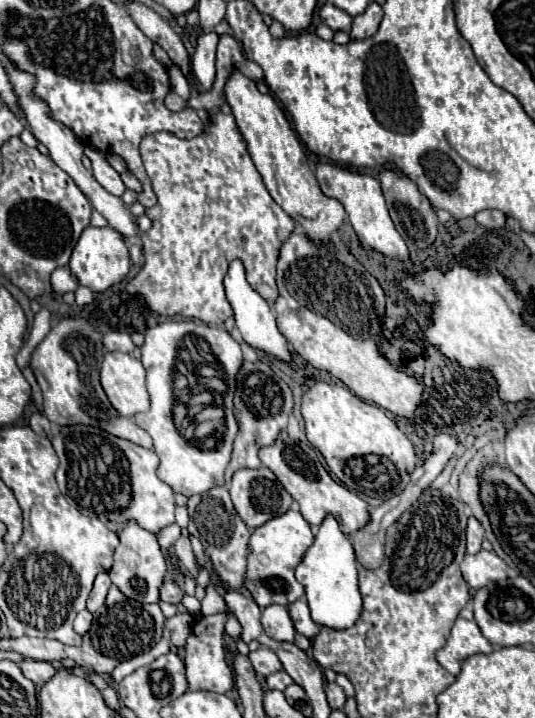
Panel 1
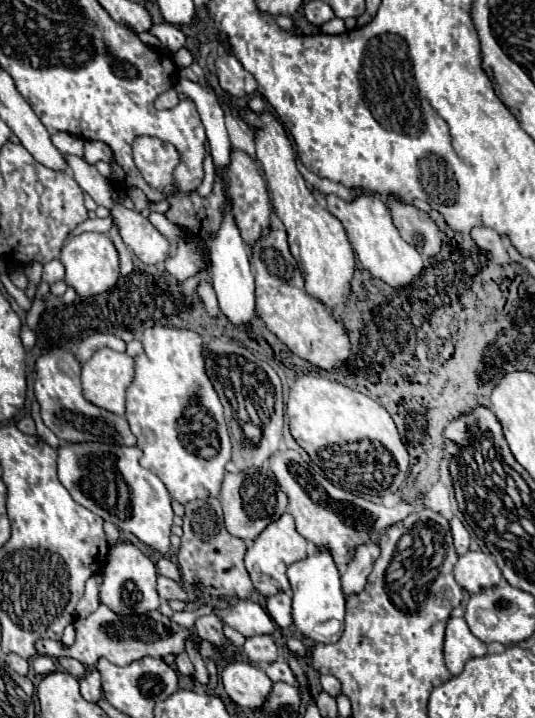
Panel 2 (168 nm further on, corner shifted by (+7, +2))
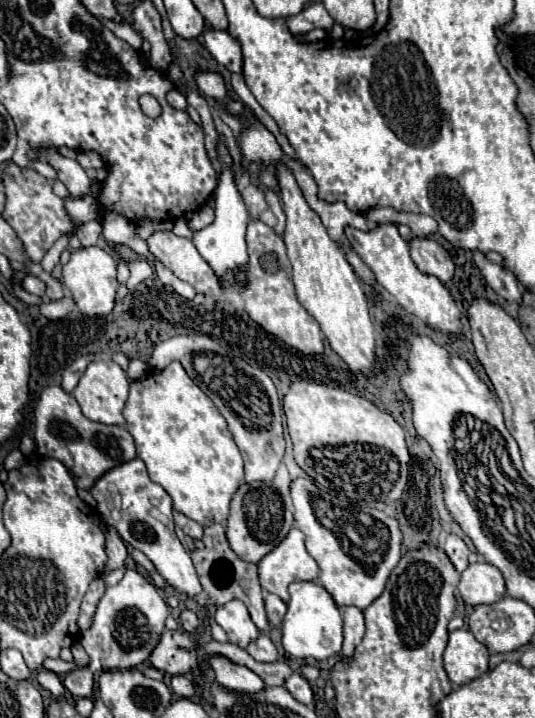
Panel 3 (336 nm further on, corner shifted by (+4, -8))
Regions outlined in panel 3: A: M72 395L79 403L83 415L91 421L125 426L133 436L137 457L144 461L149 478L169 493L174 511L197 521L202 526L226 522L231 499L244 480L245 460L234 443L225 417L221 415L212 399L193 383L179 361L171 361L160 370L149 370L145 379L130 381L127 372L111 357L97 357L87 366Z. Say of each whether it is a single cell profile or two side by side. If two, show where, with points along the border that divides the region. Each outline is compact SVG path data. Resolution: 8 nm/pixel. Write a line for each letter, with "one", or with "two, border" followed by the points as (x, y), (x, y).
A: two, border (130, 381), (122, 411), (125, 425)

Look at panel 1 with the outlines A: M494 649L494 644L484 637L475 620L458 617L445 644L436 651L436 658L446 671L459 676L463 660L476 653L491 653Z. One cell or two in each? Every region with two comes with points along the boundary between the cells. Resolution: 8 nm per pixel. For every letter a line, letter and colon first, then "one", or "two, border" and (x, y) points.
A: one

